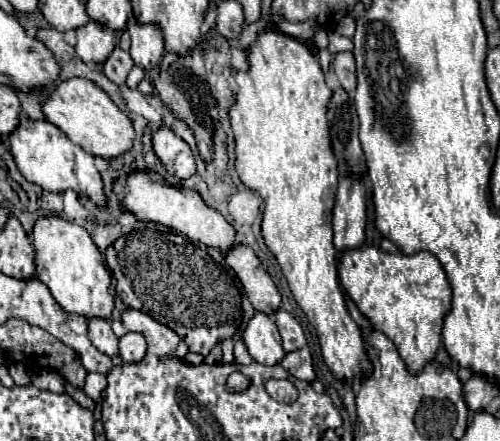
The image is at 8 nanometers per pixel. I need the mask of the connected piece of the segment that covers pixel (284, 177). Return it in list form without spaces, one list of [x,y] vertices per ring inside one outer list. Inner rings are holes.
[[[264,27],[252,45],[246,49],[248,69],[236,71],[234,79],[238,91],[234,95],[234,105],[228,111],[228,119],[236,141],[236,171],[240,181],[260,193],[264,199],[262,217],[262,237],[266,247],[274,253],[284,277],[288,279],[290,291],[296,303],[306,313],[308,321],[316,327],[320,349],[326,365],[338,379],[354,379],[372,369],[364,341],[360,337],[360,327],[352,321],[344,293],[338,283],[336,273],[336,249],[332,243],[332,205],[338,187],[338,161],[332,151],[330,129],[328,129],[328,105],[332,99],[332,89],[324,81],[324,73],[316,55],[310,47],[274,27]]]

